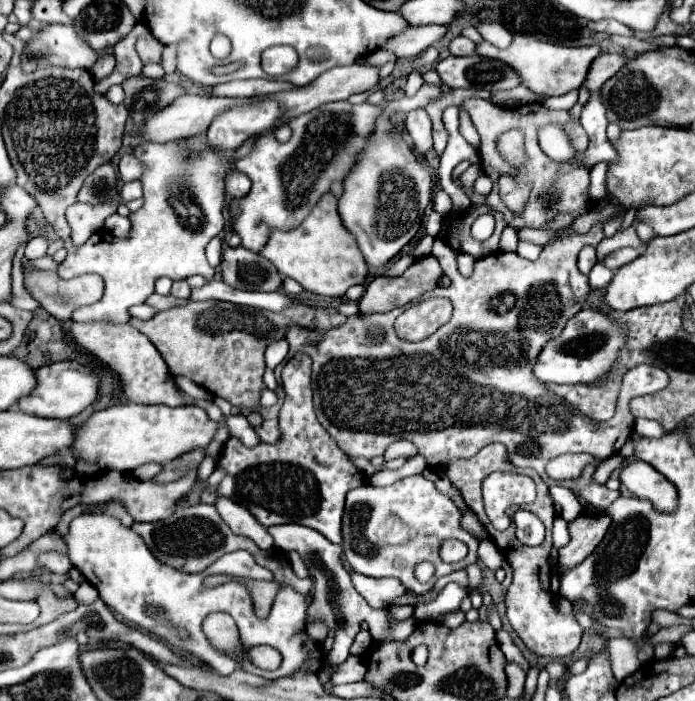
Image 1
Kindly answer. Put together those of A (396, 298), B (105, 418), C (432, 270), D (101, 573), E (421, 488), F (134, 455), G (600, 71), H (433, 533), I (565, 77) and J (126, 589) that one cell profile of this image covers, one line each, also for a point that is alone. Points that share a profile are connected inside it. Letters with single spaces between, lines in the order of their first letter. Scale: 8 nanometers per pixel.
A C
B F
D J
E H
G
I

